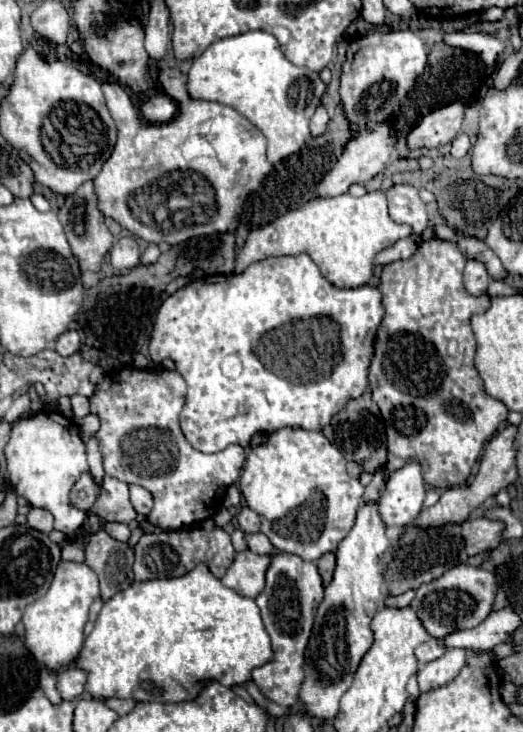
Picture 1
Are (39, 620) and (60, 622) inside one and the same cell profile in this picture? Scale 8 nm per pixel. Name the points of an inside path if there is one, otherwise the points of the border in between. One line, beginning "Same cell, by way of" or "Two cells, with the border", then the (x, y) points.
Same cell, by way of (49, 620)

